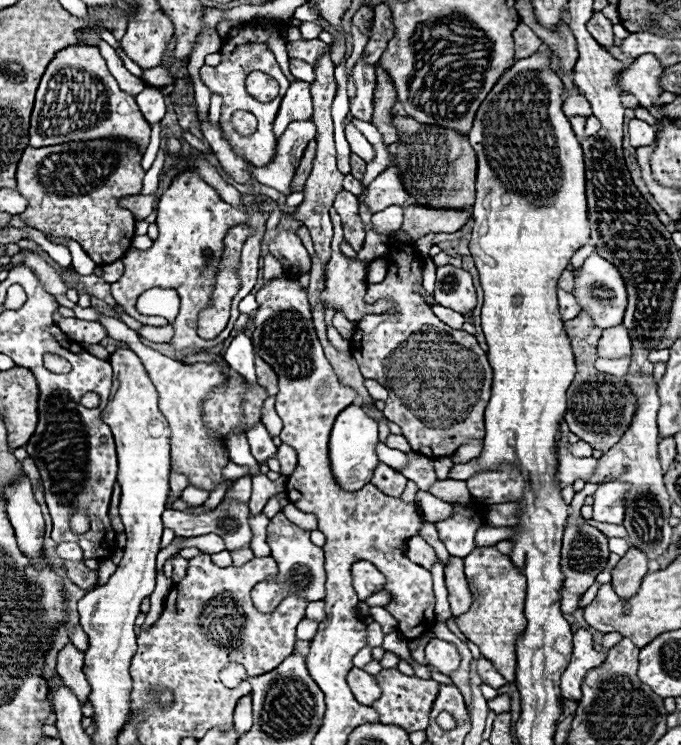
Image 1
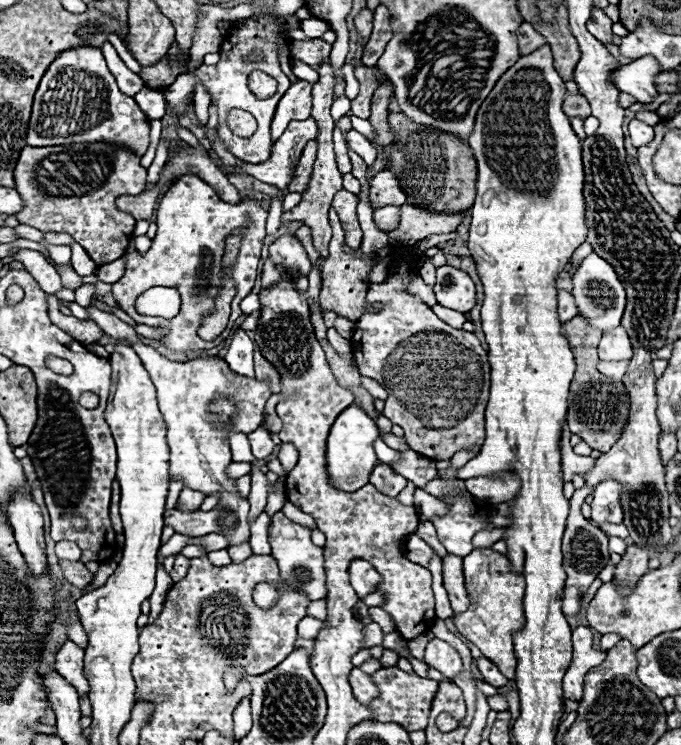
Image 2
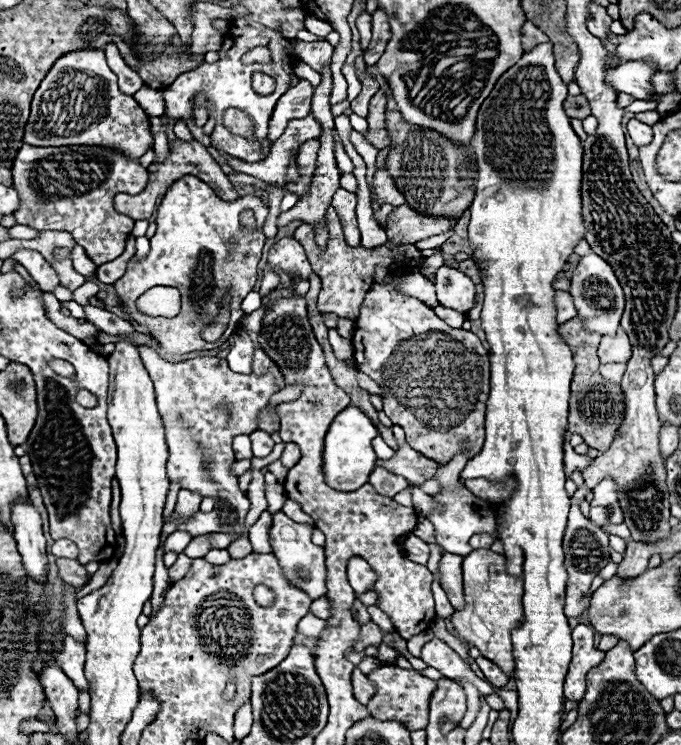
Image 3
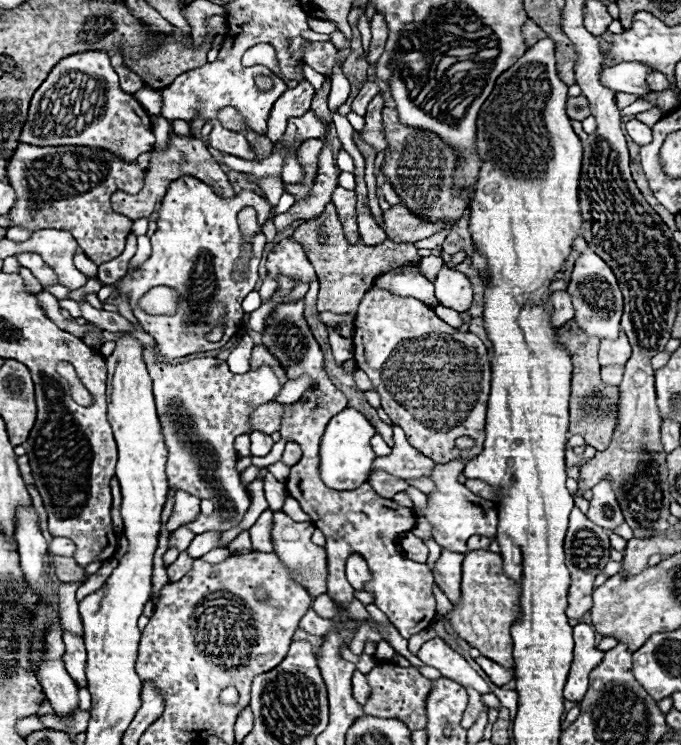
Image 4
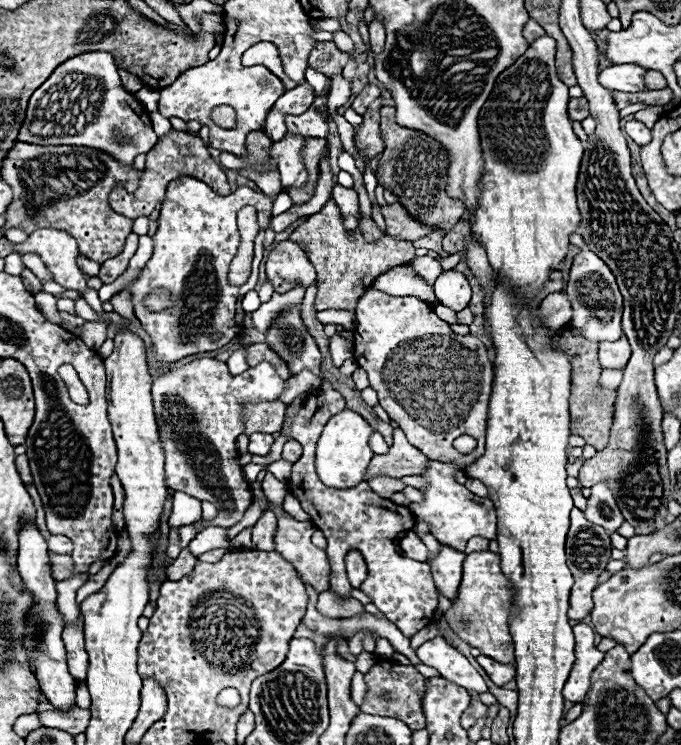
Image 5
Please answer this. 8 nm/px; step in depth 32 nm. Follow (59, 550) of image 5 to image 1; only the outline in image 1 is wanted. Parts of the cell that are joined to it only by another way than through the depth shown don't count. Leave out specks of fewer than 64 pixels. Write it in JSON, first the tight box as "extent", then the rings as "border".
{"extent":[56,542,84,562],"border":[[[62,542],[62,544],[58,544],[56,552],[58,552],[58,556],[64,558],[64,560],[72,560],[72,562],[84,560],[84,554],[82,554],[80,546],[74,544],[74,542]]]}

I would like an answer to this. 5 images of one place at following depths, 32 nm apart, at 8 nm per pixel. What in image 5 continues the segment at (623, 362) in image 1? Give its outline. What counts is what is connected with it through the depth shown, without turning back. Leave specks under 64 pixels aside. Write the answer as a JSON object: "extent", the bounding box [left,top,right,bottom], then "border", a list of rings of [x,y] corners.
{"extent":[600,368,622,388],"border":[[[606,368],[606,370],[602,370],[600,384],[604,388],[618,388],[620,380],[622,380],[622,370],[618,370],[618,368]]]}

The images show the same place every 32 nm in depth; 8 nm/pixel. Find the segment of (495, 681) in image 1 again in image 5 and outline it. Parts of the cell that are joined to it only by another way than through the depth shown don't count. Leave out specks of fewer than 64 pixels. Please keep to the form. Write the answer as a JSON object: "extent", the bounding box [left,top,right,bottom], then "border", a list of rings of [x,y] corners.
{"extent":[476,654,516,686],"border":[[[482,654],[476,658],[476,662],[484,668],[484,672],[490,676],[490,680],[492,680],[496,686],[504,686],[506,682],[514,680],[514,672],[516,672],[514,664],[504,666],[504,664],[500,664],[500,662],[496,662],[496,660],[488,658],[488,656],[482,656]]]}

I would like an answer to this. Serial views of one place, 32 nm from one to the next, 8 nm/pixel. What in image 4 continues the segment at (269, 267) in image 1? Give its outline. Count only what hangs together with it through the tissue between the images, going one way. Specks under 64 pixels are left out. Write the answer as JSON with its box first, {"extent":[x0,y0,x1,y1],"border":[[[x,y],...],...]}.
{"extent":[259,274,277,301],"border":[[[267,274],[262,286],[259,289],[259,295],[262,301],[269,300],[277,289],[277,281]]]}

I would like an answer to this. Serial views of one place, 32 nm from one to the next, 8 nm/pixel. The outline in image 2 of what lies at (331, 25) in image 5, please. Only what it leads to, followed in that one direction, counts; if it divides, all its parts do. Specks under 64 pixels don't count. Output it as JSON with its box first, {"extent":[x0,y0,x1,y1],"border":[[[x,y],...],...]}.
{"extent":[302,18,328,38],"border":[[[312,18],[312,20],[302,20],[302,32],[308,36],[308,38],[320,38],[326,30],[328,30],[328,26],[324,24],[324,22],[320,22],[318,18]]]}

